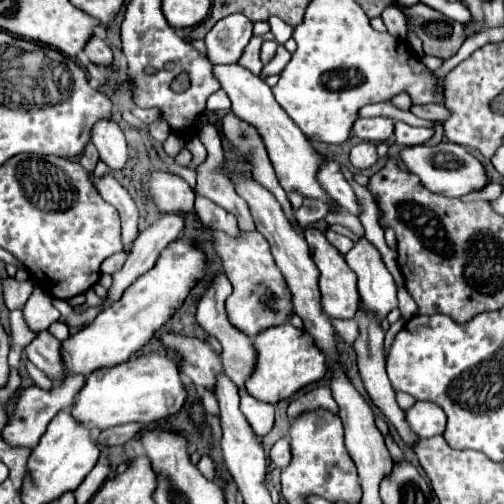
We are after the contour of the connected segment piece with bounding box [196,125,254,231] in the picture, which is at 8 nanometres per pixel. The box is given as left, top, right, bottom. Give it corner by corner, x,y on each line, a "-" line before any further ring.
204,125
200,129
200,141
204,143
208,155
206,155
204,163
200,163
196,167
196,173
198,173
196,175
196,195
202,195
202,197
214,201
216,205
224,207
232,215
236,215
238,225
242,229
246,229
246,231
254,229
254,221
252,221
246,201
242,201
242,197
236,195
230,179
224,175
226,157
224,157
218,127

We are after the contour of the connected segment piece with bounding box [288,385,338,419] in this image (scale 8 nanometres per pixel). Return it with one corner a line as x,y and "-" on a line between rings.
320,385
316,389
308,391
304,397
294,399
288,407
288,417
292,419
294,415
298,415
302,411
314,411
314,409
328,409
332,413
338,413
338,405
332,399
332,393
326,385

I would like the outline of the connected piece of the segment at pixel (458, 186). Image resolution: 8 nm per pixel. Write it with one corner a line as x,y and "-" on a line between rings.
442,141
434,147
424,147
424,145
408,147
402,151
402,161
410,173
420,177
426,189
430,189
432,193
440,193
444,197
462,197
470,191
476,191
488,185
486,167
472,153
468,153
462,145
452,143
452,141

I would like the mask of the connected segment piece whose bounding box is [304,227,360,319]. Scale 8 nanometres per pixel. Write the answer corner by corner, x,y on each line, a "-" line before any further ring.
306,229
304,231
304,239
308,241
310,247
310,255
316,263
316,267
320,269
320,291
322,291
322,309
334,317
334,319
354,319
358,305
360,305
360,295
356,289
356,275
354,271
346,265
344,257
334,249
334,245
330,245
326,241
326,235
318,229

